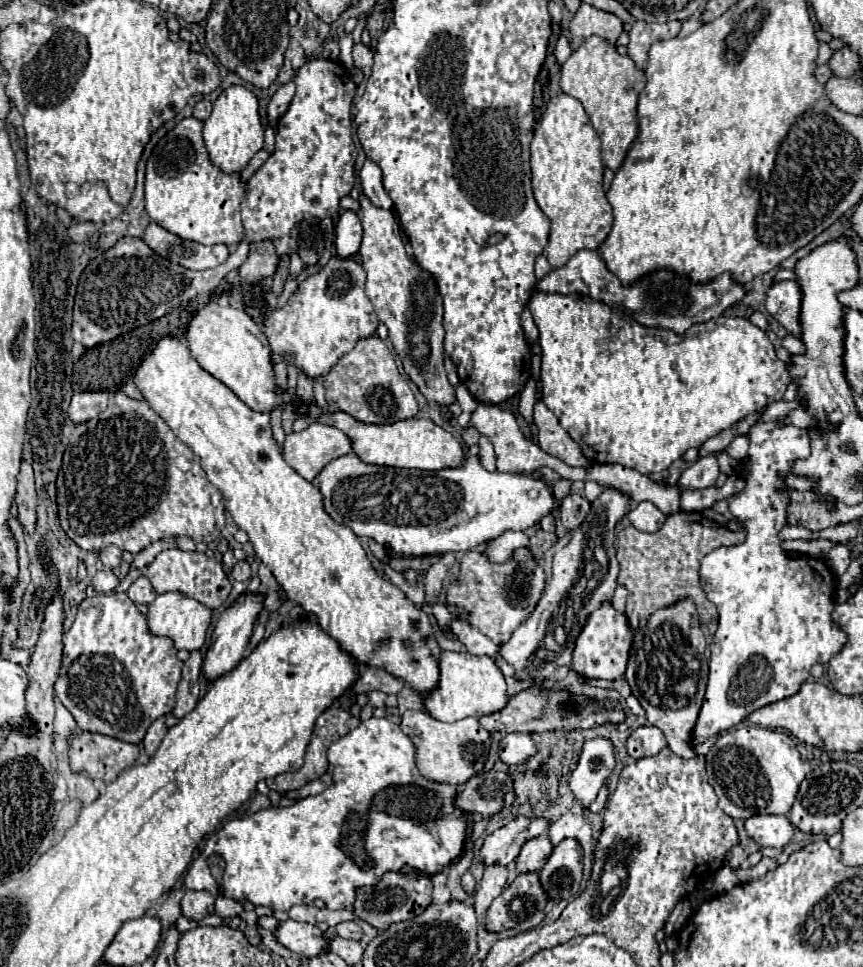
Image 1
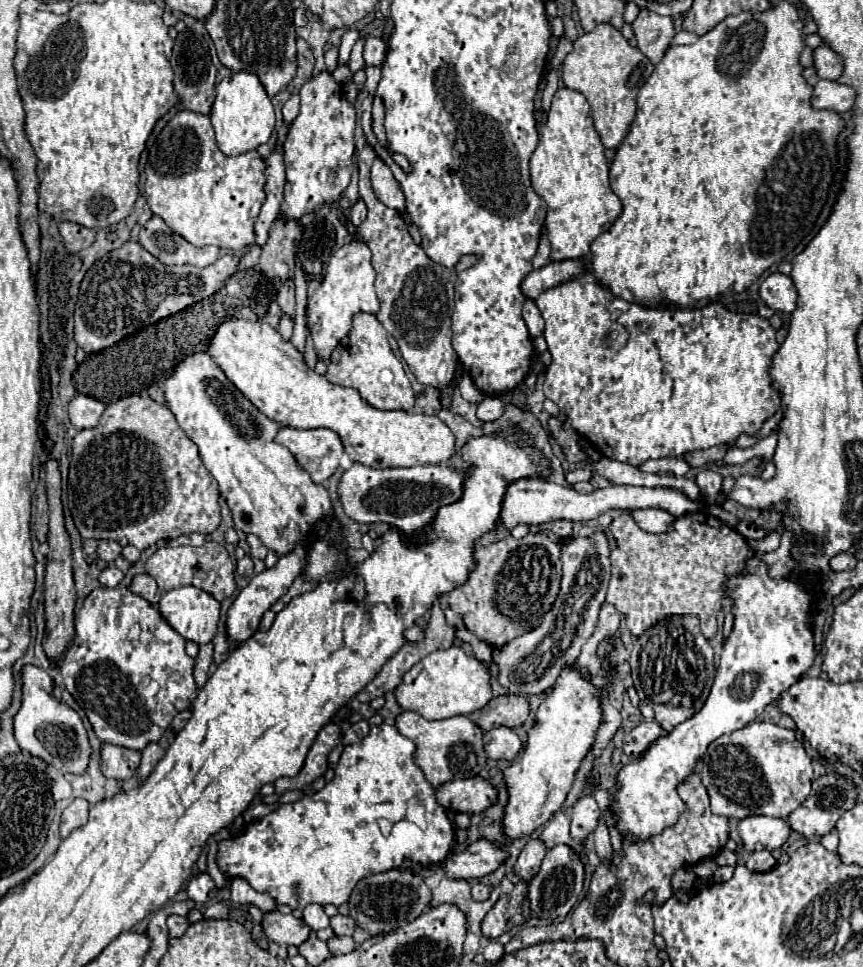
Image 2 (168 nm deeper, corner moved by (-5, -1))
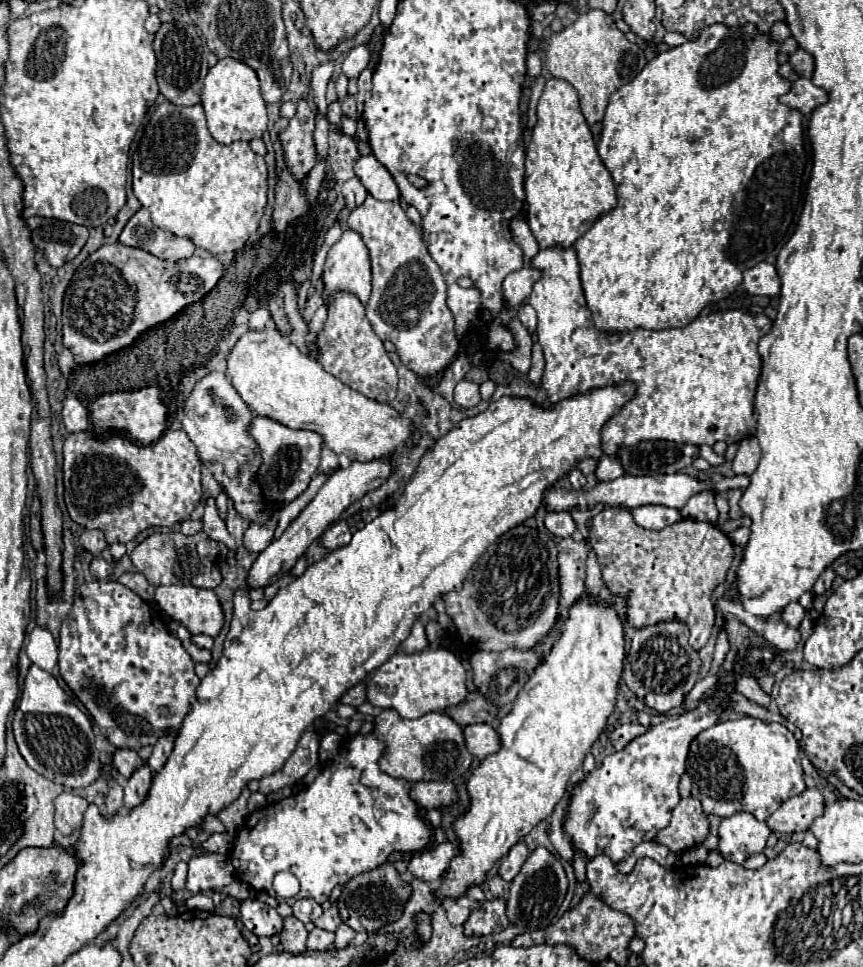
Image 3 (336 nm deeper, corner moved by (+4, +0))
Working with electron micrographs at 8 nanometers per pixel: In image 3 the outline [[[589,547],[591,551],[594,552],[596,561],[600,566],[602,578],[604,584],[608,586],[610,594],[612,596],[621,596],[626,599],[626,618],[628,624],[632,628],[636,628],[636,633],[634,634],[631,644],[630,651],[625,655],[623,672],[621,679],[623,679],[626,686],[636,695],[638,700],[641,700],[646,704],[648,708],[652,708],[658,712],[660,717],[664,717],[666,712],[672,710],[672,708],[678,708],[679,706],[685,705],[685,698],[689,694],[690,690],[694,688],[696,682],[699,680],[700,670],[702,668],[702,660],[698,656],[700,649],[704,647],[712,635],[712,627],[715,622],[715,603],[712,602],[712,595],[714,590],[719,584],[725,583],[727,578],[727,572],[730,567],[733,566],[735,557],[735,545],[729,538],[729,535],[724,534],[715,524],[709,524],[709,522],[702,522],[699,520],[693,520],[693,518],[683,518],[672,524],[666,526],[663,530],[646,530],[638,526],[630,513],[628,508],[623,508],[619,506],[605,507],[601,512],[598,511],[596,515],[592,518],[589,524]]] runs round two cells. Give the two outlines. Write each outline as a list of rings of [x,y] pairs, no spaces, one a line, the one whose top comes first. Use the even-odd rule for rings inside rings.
[[[619,506],[605,507],[601,512],[598,511],[596,515],[592,518],[589,524],[589,547],[591,547],[591,551],[594,552],[596,561],[598,561],[598,565],[600,566],[602,578],[604,584],[608,586],[608,590],[610,590],[610,594],[612,596],[621,596],[626,599],[626,618],[628,624],[632,628],[636,628],[639,630],[640,628],[645,628],[645,626],[650,626],[653,624],[659,624],[664,621],[678,621],[684,622],[686,626],[690,629],[690,638],[689,644],[696,651],[700,651],[702,647],[704,647],[710,639],[710,635],[712,635],[712,627],[715,622],[715,603],[712,602],[712,595],[714,594],[714,590],[718,587],[719,584],[725,583],[727,578],[727,572],[730,567],[733,566],[734,557],[735,557],[735,545],[733,545],[732,541],[729,538],[729,535],[724,534],[715,524],[709,524],[709,522],[702,522],[699,520],[693,520],[693,518],[683,518],[672,524],[670,526],[666,526],[663,530],[646,530],[646,528],[642,528],[638,526],[630,513],[628,508],[623,508]]]
[[[664,621],[645,626],[645,628],[640,628],[635,632],[631,640],[630,651],[625,655],[621,679],[638,700],[644,702],[648,708],[658,712],[660,717],[664,717],[666,712],[672,710],[672,708],[685,705],[686,696],[699,680],[698,676],[700,676],[703,662],[698,656],[699,652],[689,644],[690,629],[684,622]]]

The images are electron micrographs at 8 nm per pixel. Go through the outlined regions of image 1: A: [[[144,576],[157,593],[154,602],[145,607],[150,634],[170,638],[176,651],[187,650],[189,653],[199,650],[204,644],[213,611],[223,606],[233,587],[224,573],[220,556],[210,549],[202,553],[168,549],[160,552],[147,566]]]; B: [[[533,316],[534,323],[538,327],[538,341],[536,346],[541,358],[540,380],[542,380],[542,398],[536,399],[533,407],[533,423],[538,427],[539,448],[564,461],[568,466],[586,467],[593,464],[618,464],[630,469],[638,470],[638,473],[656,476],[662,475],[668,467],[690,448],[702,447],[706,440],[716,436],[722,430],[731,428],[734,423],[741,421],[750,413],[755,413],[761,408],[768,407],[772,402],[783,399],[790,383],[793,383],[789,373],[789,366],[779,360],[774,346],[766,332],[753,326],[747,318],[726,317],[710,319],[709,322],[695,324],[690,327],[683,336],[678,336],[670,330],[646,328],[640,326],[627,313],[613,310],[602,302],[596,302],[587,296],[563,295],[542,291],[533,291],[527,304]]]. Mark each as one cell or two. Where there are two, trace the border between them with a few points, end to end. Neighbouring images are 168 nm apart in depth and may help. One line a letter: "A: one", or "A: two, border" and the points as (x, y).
A: two, border (157, 595), (165, 591), (180, 591), (188, 597), (199, 601), (212, 611)
B: two, border (541, 399), (559, 422), (559, 425), (580, 446), (581, 453), (593, 463)

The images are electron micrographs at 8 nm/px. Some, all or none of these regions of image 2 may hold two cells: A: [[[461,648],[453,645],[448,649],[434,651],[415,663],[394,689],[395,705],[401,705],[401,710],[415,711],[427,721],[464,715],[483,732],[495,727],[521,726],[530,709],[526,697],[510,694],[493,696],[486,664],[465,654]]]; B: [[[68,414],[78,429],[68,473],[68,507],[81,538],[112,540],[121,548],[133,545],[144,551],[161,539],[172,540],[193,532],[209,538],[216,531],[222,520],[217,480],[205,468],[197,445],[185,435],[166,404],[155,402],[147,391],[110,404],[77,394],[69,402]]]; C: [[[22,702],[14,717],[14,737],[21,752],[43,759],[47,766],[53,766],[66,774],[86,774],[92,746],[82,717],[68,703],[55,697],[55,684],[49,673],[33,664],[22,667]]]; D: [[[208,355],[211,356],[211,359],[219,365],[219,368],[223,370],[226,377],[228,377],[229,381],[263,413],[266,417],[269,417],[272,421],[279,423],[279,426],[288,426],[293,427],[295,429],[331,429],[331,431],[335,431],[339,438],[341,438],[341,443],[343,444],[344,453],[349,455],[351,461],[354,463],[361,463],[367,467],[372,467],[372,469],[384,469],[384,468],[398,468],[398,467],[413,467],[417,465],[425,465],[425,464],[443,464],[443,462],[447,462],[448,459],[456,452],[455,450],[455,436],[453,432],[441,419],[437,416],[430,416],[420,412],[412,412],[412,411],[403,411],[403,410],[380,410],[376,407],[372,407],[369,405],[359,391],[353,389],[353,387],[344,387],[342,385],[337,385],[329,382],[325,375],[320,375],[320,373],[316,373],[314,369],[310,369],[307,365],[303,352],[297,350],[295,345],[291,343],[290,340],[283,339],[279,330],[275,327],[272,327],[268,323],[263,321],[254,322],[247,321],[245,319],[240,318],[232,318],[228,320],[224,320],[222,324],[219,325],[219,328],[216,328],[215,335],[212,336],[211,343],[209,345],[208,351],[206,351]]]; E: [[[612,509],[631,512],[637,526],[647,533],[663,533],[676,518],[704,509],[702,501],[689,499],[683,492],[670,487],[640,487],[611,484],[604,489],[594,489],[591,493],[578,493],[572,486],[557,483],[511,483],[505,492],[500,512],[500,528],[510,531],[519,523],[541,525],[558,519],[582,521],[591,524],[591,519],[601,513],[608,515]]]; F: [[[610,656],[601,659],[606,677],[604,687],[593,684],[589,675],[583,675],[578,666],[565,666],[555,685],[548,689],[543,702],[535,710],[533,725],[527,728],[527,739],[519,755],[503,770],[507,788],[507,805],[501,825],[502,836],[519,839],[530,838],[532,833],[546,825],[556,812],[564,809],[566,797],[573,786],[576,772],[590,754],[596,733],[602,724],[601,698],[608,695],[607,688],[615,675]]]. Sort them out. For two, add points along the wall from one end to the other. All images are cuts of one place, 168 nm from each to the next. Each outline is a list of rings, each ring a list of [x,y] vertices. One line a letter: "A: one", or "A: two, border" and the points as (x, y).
A: two, border (493, 696), (484, 706), (465, 715)
B: two, border (106, 404), (98, 418), (98, 422), (93, 427), (78, 431)
C: one
D: one
E: two, border (631, 512), (637, 508), (656, 507), (662, 508), (676, 517)
F: one

